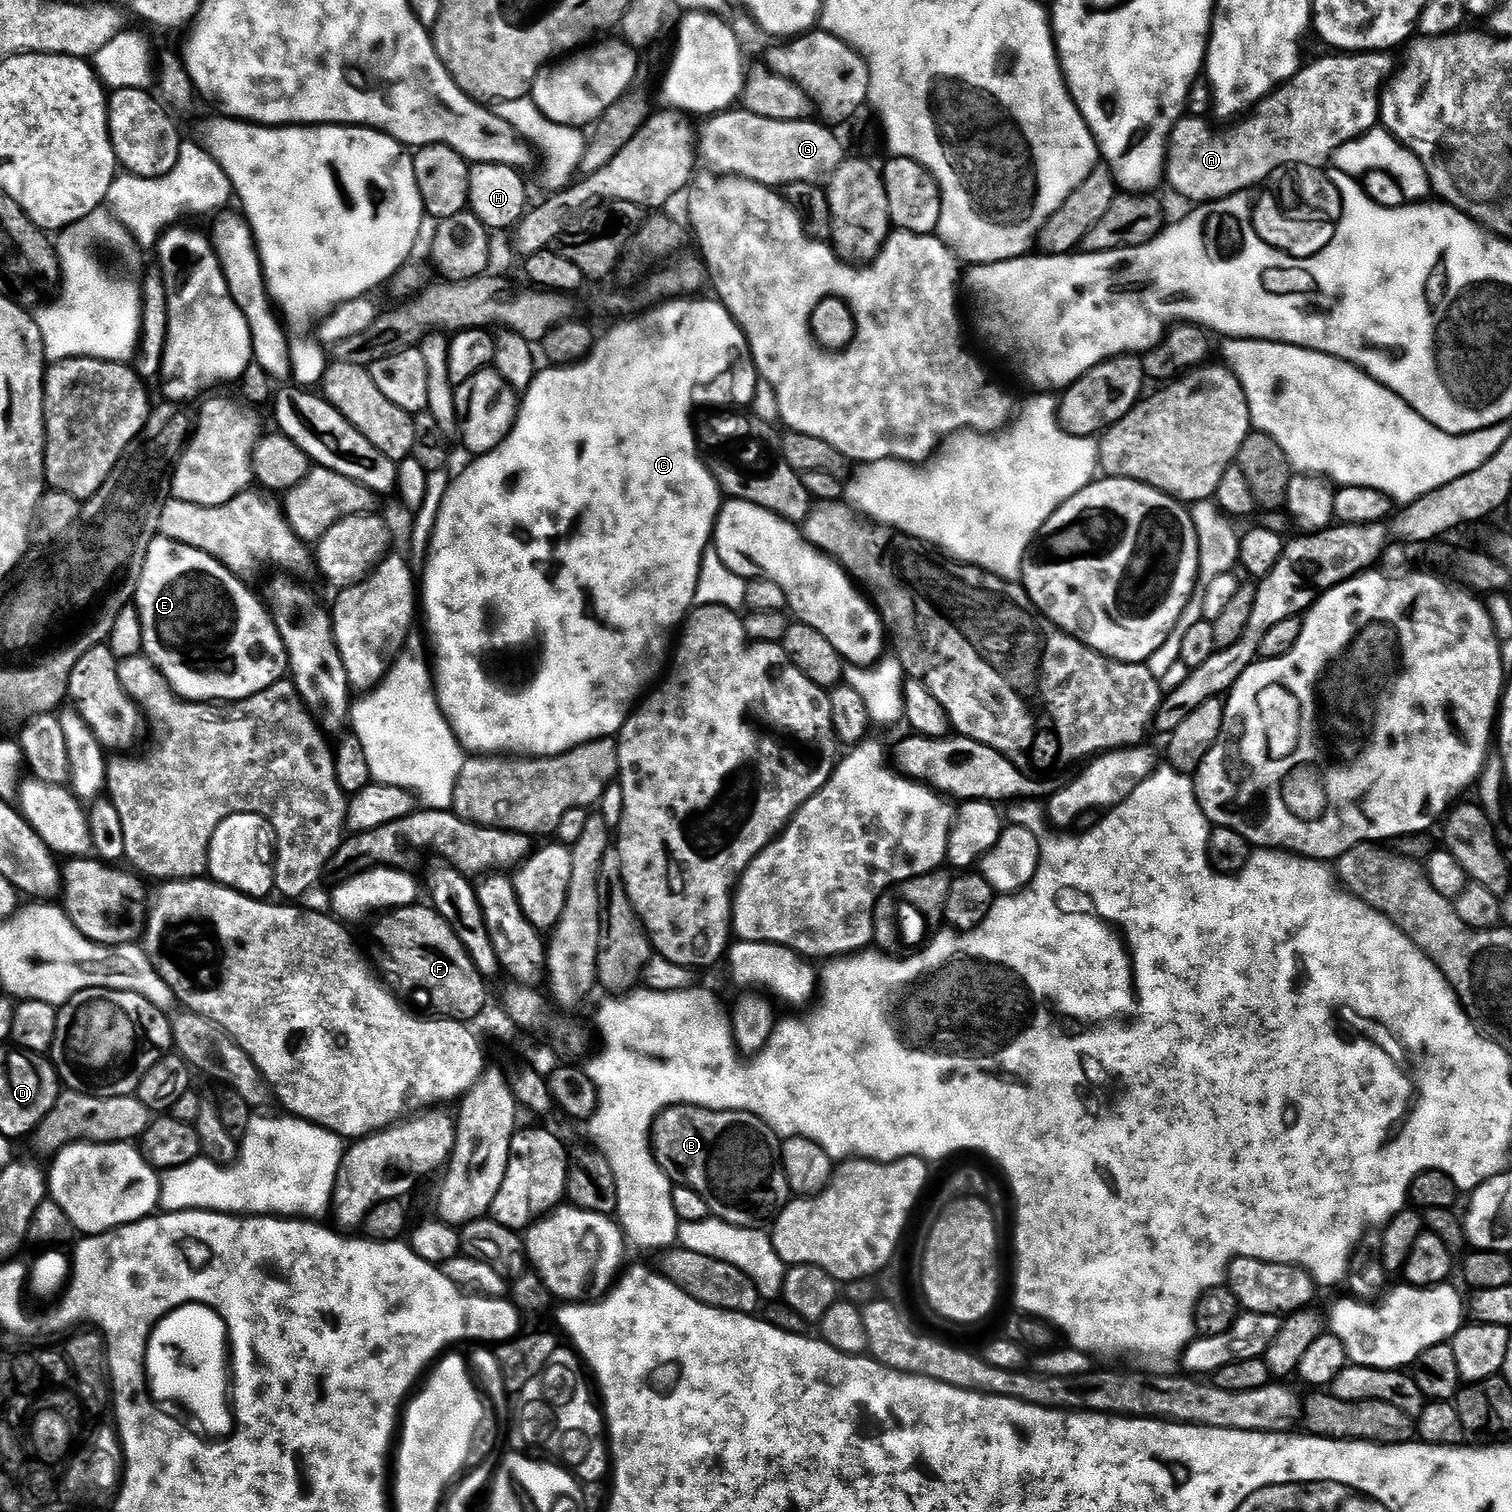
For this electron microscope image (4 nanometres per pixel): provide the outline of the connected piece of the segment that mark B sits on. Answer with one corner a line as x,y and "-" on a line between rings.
673,1104
652,1123
650,1151
673,1185
698,1190
698,1194
706,1198
713,1217
735,1227
759,1229
775,1221
781,1208
793,1199
780,1153
781,1143
781,1137
772,1132
766,1122
749,1112
715,1112
693,1104

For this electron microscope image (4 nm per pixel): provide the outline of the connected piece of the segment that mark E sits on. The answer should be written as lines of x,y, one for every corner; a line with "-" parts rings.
157,534
154,542
150,542
150,550
146,554
144,569
140,575
140,581
136,587
134,605
141,620
143,655
154,662
156,669
166,678
168,685
182,697
183,700
198,700
201,702
231,702
234,700
245,700
270,686
274,686
279,680
289,675
287,648
283,644
282,634
272,613
266,607
265,601
260,600
243,584
241,577
231,572
222,562
210,558
202,550
194,550
194,546
186,546
174,542
170,538

